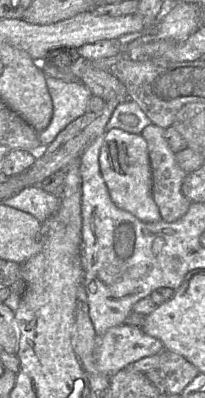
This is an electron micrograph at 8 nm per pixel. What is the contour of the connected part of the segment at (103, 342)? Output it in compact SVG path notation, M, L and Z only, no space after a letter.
M121 324L109 328L101 337L97 337L96 364L100 372L112 376L130 364L153 355L158 355L164 350L164 344L158 338L143 332L137 326Z

